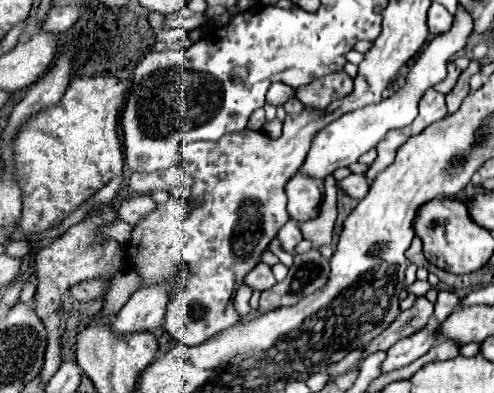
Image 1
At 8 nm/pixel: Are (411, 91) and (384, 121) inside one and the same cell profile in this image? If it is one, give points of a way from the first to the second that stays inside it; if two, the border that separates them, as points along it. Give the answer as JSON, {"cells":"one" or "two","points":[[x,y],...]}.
{"cells":"one","points":[[399,115]]}

